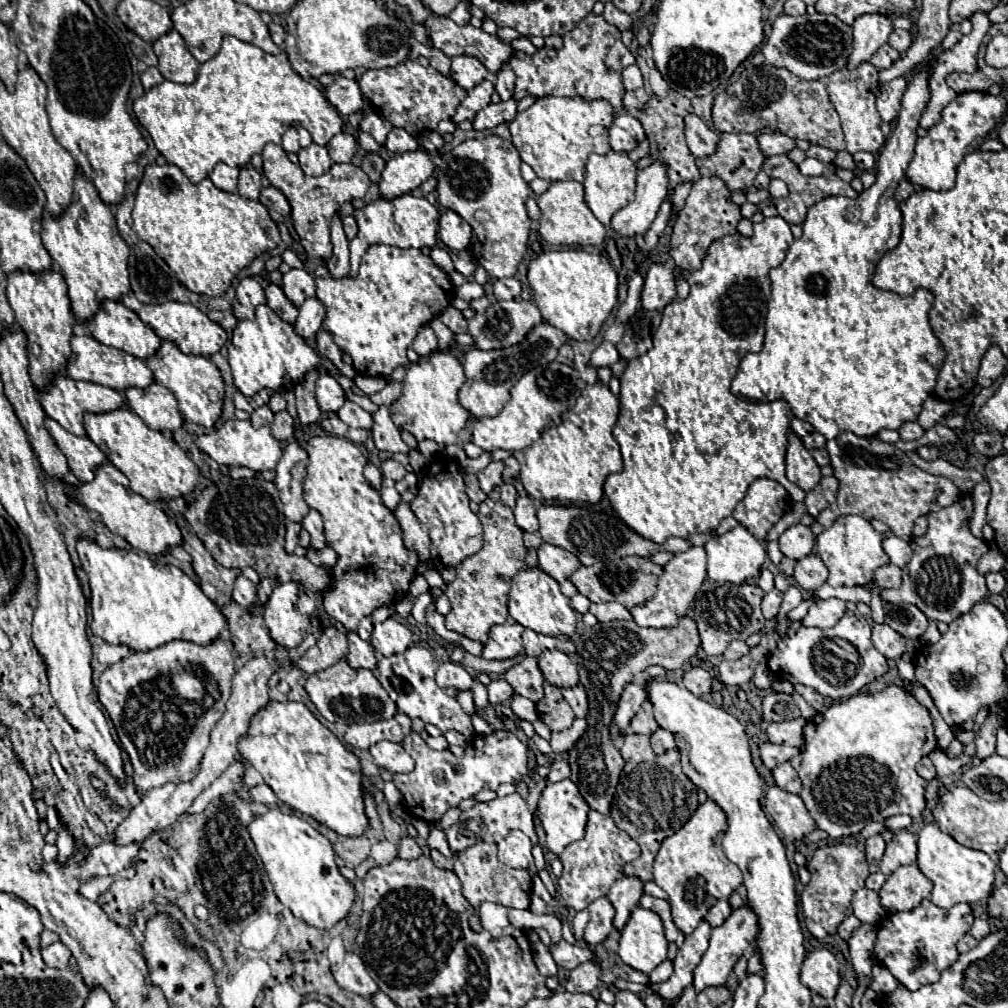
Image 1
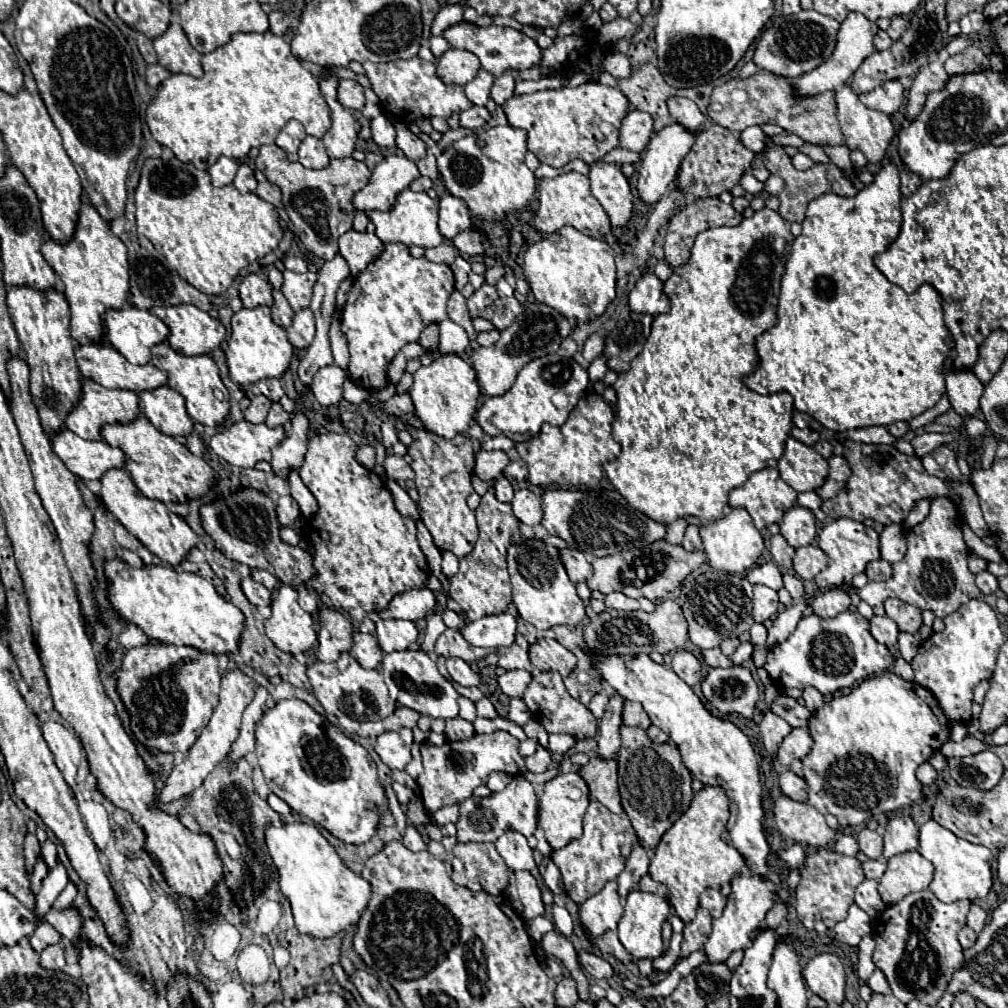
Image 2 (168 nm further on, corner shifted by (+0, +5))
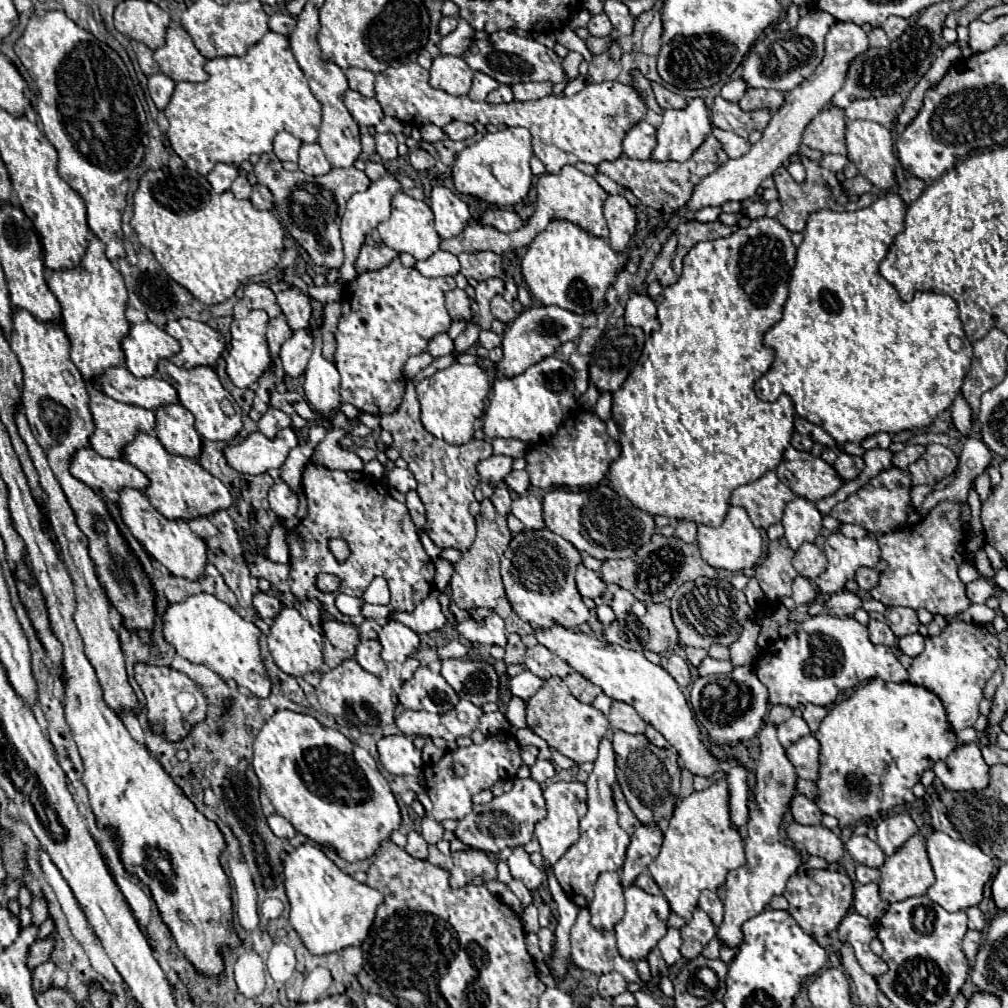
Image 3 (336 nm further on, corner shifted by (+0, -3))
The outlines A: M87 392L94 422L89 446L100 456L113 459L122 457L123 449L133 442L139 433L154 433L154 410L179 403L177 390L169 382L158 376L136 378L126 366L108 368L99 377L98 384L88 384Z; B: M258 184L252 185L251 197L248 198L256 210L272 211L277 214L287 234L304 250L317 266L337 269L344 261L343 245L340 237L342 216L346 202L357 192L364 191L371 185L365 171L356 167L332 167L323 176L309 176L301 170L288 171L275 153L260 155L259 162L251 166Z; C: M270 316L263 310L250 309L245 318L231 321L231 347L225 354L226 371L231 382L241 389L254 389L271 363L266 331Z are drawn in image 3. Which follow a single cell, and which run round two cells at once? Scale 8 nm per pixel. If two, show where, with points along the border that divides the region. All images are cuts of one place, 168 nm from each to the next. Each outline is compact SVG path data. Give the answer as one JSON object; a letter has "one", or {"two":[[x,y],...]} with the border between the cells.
{"A":{"two":[[93,384],[95,388],[118,401],[153,411]]},"B":{"two":[[258,183],[262,183],[272,195],[274,211]]},"C":"one"}

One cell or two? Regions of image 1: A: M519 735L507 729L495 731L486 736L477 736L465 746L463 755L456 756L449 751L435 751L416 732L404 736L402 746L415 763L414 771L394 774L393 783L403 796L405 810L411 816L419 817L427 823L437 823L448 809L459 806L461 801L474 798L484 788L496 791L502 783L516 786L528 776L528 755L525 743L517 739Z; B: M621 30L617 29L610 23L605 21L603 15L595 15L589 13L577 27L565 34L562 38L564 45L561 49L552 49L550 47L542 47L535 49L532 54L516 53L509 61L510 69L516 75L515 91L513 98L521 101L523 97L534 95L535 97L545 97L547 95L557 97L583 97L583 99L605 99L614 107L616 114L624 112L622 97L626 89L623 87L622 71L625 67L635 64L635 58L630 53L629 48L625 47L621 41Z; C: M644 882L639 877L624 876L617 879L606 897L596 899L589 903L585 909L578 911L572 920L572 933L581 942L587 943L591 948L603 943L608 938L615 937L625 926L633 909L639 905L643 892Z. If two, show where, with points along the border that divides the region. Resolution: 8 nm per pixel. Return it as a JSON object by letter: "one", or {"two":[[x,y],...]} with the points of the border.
{"A":"one","B":"one","C":{"two":[[607,896],[606,898],[614,909],[612,924],[617,933]]}}

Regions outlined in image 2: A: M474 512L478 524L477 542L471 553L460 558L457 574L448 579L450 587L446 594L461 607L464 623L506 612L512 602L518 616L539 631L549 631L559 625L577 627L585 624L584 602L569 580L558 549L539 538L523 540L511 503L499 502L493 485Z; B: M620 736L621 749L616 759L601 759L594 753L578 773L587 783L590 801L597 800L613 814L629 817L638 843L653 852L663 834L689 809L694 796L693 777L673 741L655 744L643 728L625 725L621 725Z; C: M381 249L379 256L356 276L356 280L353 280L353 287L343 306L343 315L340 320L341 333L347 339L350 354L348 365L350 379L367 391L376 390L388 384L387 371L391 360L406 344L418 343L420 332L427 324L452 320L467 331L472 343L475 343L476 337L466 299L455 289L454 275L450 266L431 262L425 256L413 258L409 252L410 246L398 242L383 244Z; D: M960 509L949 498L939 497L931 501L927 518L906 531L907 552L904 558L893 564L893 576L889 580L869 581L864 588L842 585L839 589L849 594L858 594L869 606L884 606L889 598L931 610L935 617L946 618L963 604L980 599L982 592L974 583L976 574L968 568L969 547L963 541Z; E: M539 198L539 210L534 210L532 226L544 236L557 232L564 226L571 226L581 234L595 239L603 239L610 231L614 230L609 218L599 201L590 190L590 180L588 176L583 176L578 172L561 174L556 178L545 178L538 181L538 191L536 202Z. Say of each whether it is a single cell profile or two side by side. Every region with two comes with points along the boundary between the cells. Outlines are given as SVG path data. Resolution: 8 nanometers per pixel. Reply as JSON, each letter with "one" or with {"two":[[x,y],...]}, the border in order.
{"A":{"two":[[523,540],[512,544],[505,552],[505,562],[511,583],[512,601]]},"B":{"two":[[616,759],[617,788],[624,814]]},"C":{"two":[[455,289],[448,296],[445,304],[448,318]]},"D":"one","E":"one"}

